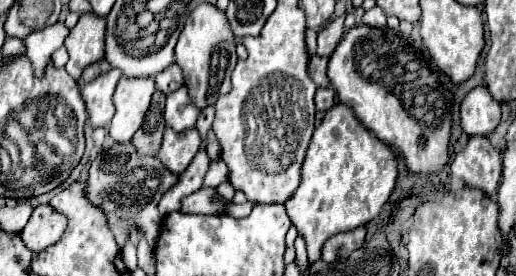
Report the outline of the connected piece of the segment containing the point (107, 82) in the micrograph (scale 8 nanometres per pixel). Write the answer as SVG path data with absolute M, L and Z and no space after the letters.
M111 69L109 73L101 73L95 81L85 83L81 87L81 99L85 101L89 123L93 125L93 129L107 127L111 123L115 115L115 105L111 97L113 97L119 77L121 77L121 71Z

